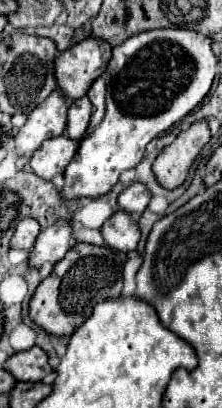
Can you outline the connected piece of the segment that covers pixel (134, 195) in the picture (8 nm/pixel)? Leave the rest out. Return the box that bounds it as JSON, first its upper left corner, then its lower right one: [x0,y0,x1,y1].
[119,184,151,216]

